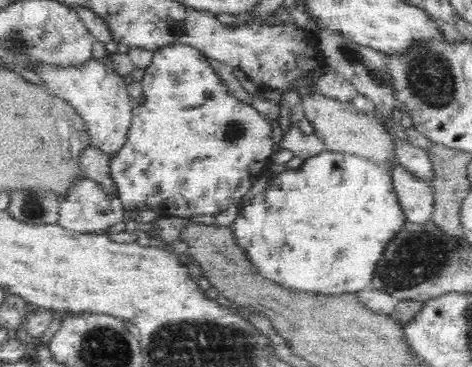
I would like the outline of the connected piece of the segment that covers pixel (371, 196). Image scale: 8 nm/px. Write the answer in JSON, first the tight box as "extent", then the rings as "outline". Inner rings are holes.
{"extent":[232,151,409,294],"outline":[[[324,151],[316,156],[307,158],[300,167],[286,168],[285,171],[273,176],[269,182],[269,186],[264,191],[256,194],[256,196],[251,199],[249,206],[242,208],[232,224],[236,241],[240,243],[240,246],[244,247],[244,251],[248,253],[248,257],[251,258],[252,263],[258,267],[258,270],[264,277],[274,280],[274,282],[280,282],[282,286],[304,288],[304,290],[307,291],[326,294],[360,292],[360,290],[364,290],[370,286],[376,266],[378,266],[382,254],[386,252],[388,244],[406,228],[406,222],[409,222],[408,216],[406,216],[402,204],[398,199],[398,193],[396,193],[391,170],[392,168],[388,163],[380,164],[357,154]]]}

